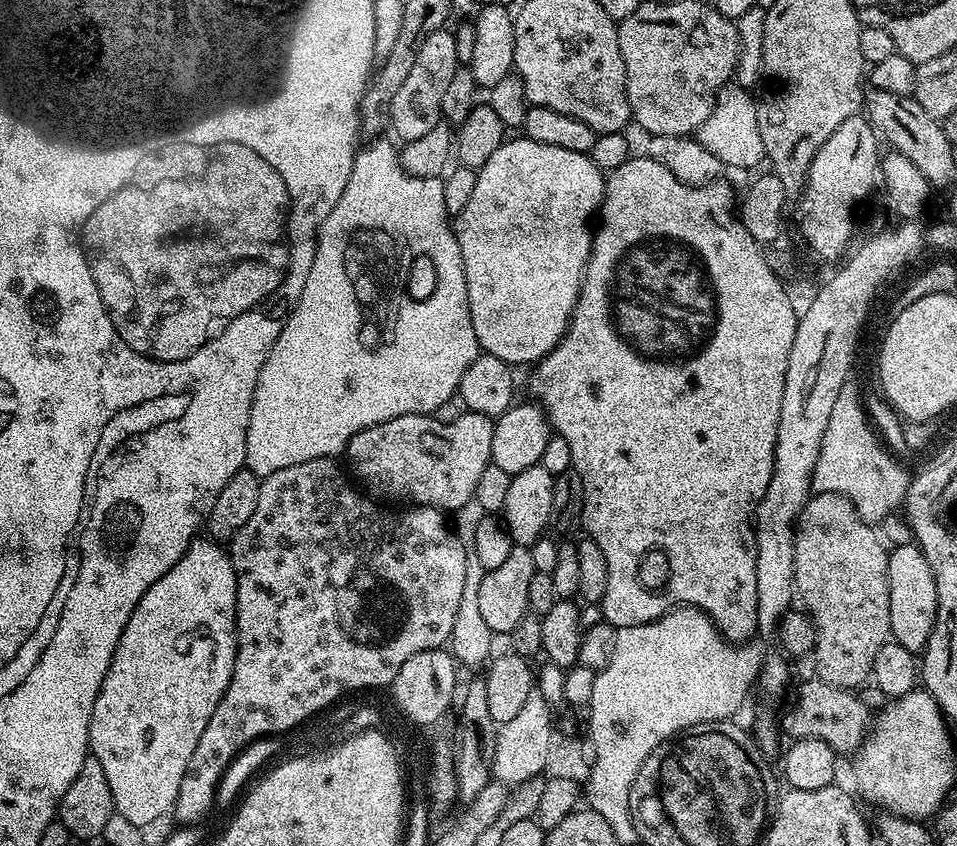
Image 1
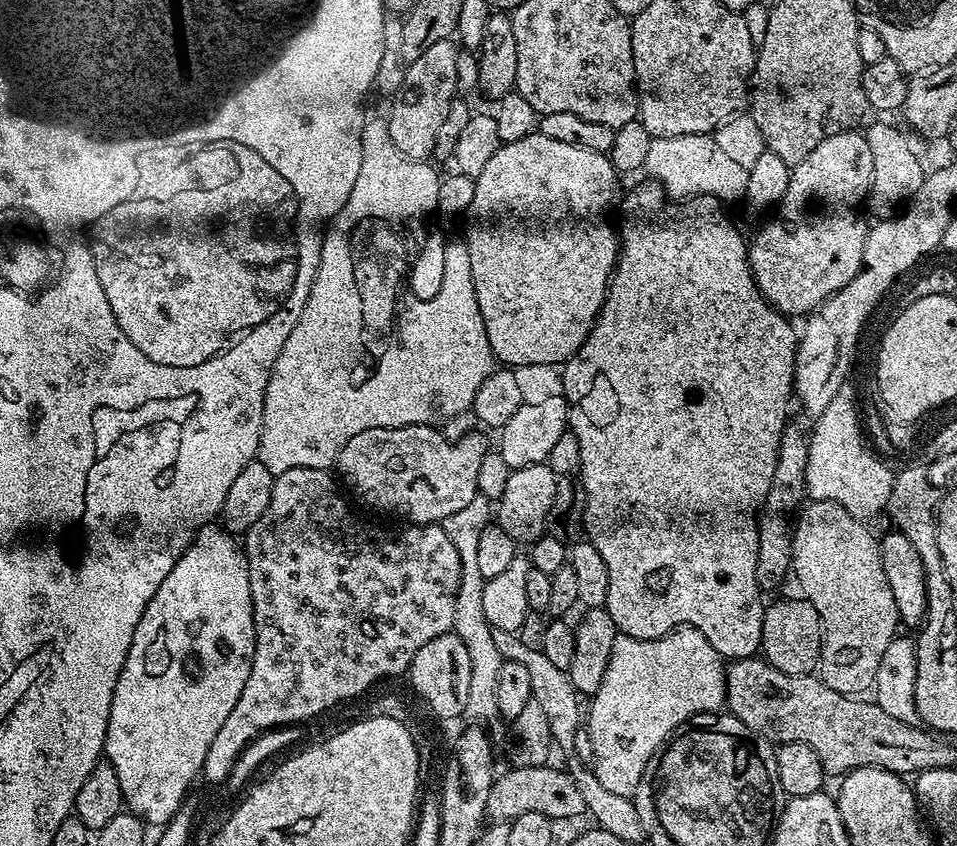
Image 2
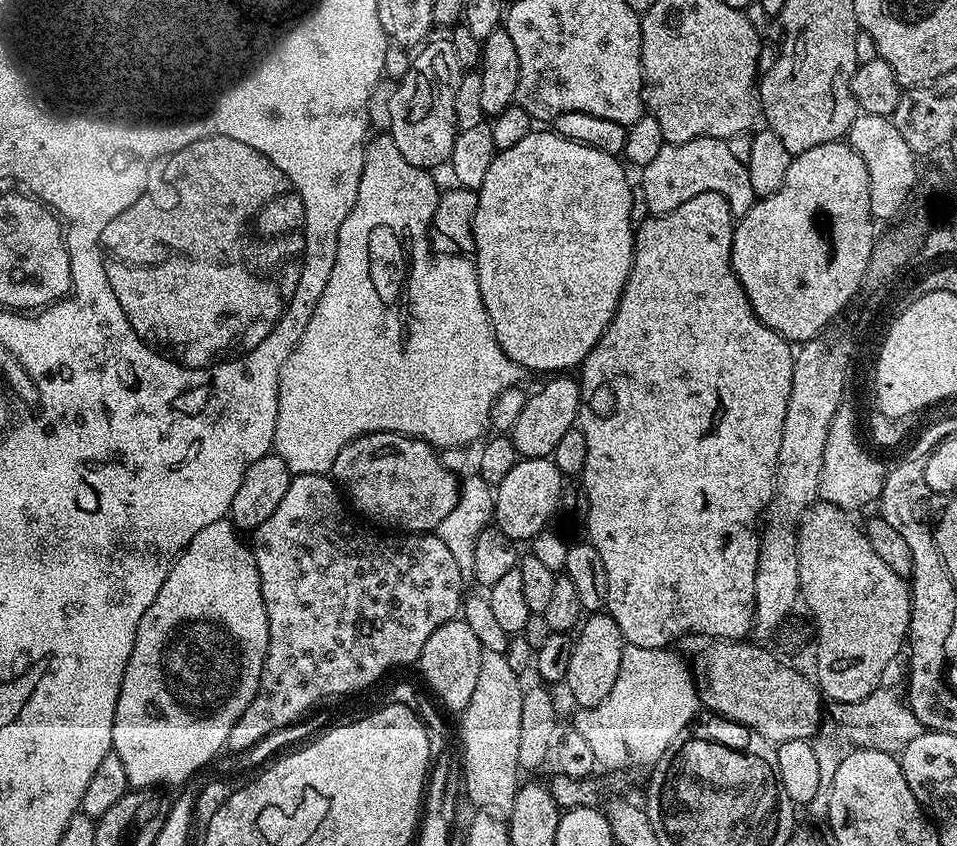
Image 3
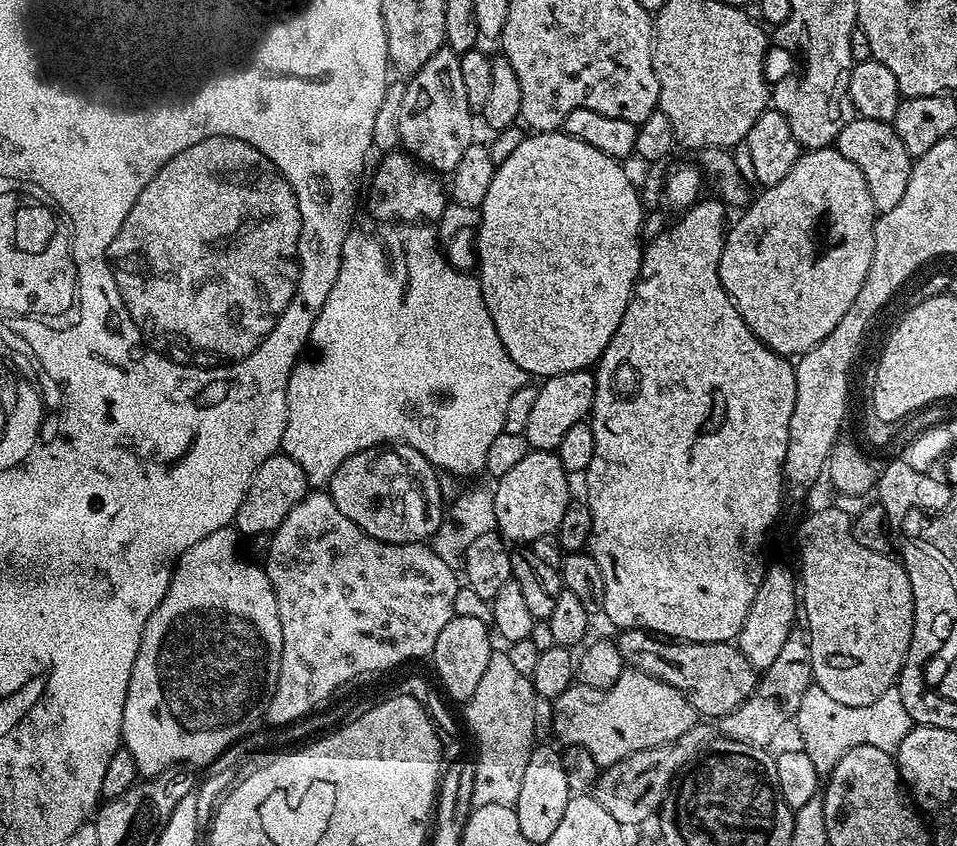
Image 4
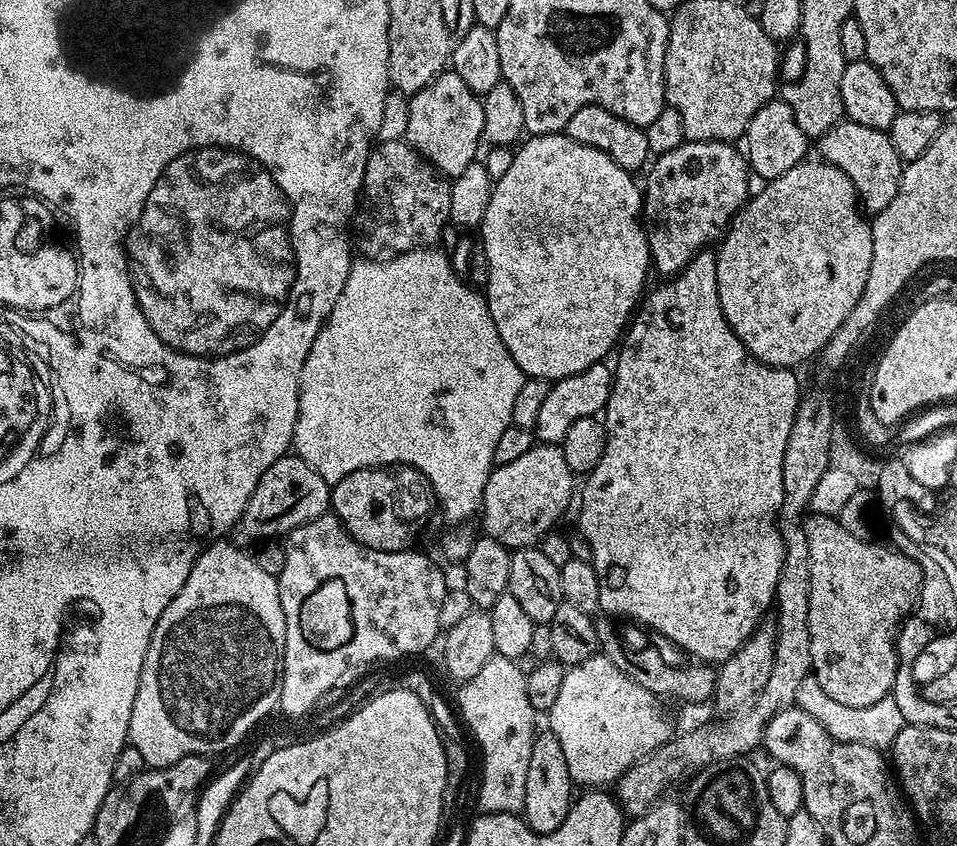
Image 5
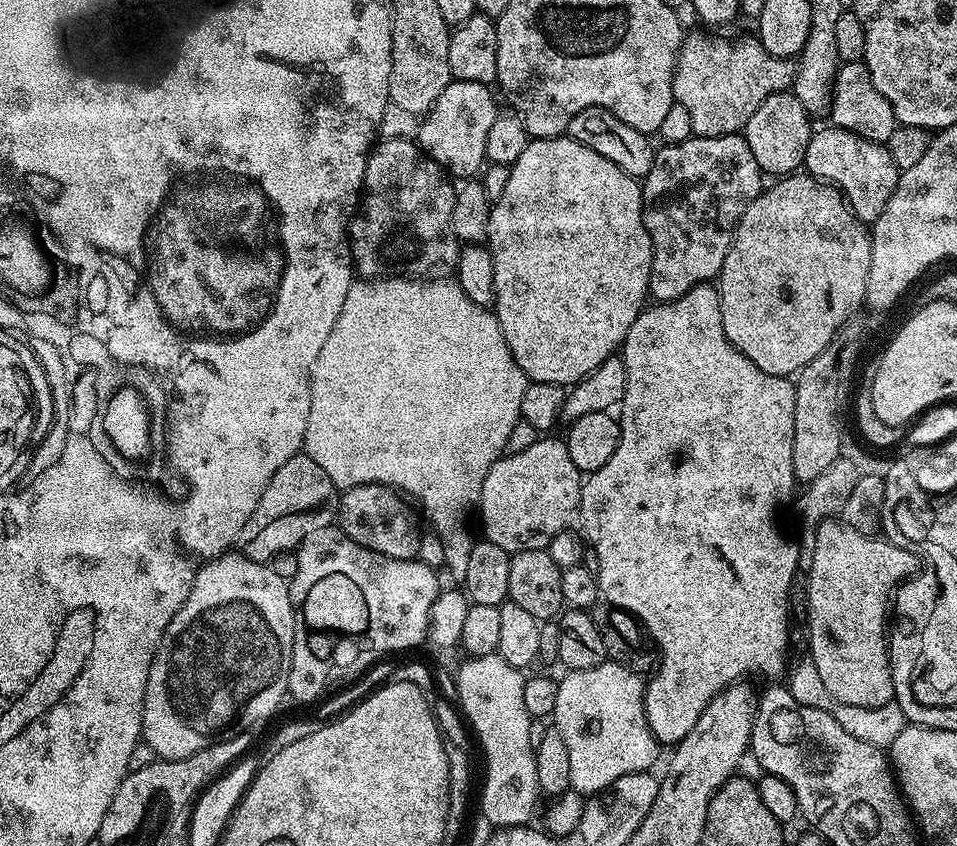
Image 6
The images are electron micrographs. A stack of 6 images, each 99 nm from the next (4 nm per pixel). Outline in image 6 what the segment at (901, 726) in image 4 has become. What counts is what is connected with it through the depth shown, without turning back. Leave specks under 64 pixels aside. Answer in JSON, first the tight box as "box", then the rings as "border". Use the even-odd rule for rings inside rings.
{"box":[786,654,906,749],"border":[[[804,654],[793,668],[791,665],[786,676],[786,686],[799,704],[817,707],[818,710],[828,713],[834,718],[834,722],[842,726],[842,730],[846,730],[847,734],[854,734],[854,738],[862,738],[862,742],[870,742],[870,746],[875,748],[891,749],[894,738],[898,738],[898,734],[902,734],[904,729],[906,721],[902,714],[902,706],[894,702],[871,708],[870,706],[850,706],[846,702],[835,700],[830,690],[822,686],[822,677],[818,675],[818,666],[814,666],[811,655]]]}

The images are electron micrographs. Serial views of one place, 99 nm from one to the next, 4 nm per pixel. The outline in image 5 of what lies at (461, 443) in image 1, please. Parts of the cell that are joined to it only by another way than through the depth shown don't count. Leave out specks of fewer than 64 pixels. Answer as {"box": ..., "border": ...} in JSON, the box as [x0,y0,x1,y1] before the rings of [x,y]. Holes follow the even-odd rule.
{"box":[330,468,434,552],"border":[[[363,468],[331,485],[330,508],[359,544],[379,552],[402,552],[415,545],[412,543],[423,530],[424,519],[432,508],[434,512],[434,493],[427,478],[416,468]]]}

